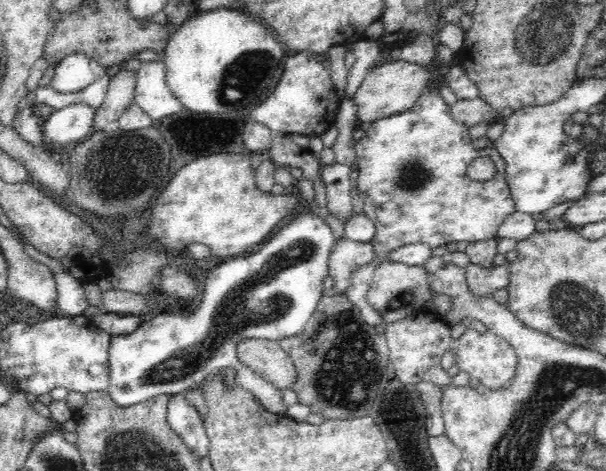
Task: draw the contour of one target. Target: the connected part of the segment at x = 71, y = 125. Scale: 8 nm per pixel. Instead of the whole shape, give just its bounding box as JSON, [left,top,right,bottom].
[43,103,97,151]

